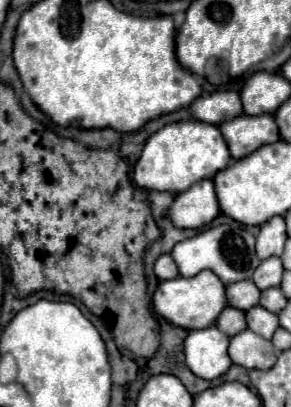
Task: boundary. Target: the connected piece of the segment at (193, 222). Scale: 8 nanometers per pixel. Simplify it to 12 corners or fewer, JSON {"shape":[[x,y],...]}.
{"shape":[[212,181],[178,193],[168,217],[180,229],[200,229],[218,217]]}

